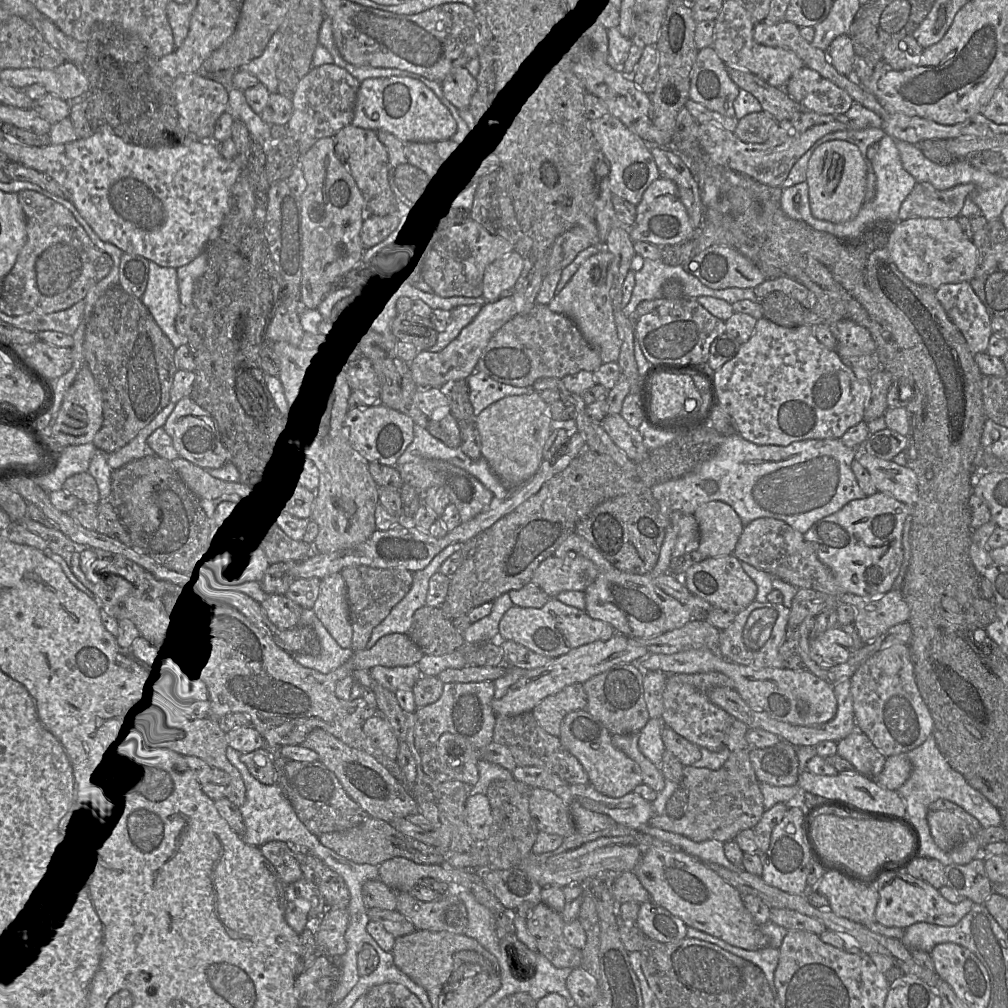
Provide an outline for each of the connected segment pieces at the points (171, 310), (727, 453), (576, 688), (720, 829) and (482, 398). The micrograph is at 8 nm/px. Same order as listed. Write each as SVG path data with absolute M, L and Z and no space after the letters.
M150 261L148 284L141 300L175 348L188 343L188 338L178 334L175 329L175 318L182 307L179 300L177 269Z
M737 433L721 437L721 444L693 471L655 484L651 491L659 511L669 516L674 511L693 515L701 505L722 501L735 510L744 526L759 518L775 518L805 534L816 522L837 512L850 501L867 497L858 485L851 467L858 454L858 447L846 446L840 439L809 439L787 446L758 445Z
M572 684L543 699L533 708L532 714L547 733L559 737L564 717L573 711L585 710L586 706L583 684Z
M749 749L732 751L718 770L684 766L681 785L687 792L684 815L680 818L654 815L649 826L683 835L695 842L727 842L735 840L740 831L754 828L765 812L760 781L751 764Z
M480 371L471 374L466 379L466 383L469 387L469 400L475 417L487 407L505 397L529 394L533 391L532 386L516 387L499 383Z

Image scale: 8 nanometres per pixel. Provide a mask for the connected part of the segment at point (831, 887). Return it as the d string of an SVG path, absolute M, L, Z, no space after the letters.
M825 873L813 889L825 896L830 910L853 922L870 925L876 921L878 903L876 888L856 885L838 873Z

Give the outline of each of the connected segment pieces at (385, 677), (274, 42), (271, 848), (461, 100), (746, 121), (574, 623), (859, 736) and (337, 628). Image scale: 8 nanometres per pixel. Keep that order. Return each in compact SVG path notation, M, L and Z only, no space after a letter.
M416 664L410 666L374 666L370 670L371 677L377 684L395 693L398 689L412 689L422 676Z
M277 30L269 40L263 54L246 64L241 65L237 70L248 72L257 77L270 94L278 92L278 81L276 69L281 59L282 33Z
M270 841L259 847L263 856L270 861L285 885L304 877L293 848L283 841Z
M466 67L453 69L441 82L444 96L458 109L470 109L477 82Z
M764 110L745 115L738 120L735 135L745 143L764 143L778 121Z
M549 598L541 608L516 605L509 608L500 620L498 640L514 641L538 654L556 658L581 645L608 640L615 633L615 628L608 622L594 619L585 610L562 603L557 598Z
M860 729L837 742L837 754L852 763L856 771L870 778L882 772L887 758Z
M341 573L320 579L318 595L312 610L341 647L351 647L352 627L346 586Z

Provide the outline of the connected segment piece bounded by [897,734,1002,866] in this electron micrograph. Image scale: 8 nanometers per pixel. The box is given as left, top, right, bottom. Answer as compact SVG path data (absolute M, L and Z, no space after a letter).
M932 734L923 744L907 752L907 756L912 765L912 772L897 792L906 804L907 817L920 834L920 857L934 858L940 861L944 866L953 863L949 855L936 845L927 822L927 815L930 811L929 806L938 799L946 799L957 804L976 818L983 828L1002 825L1002 819L997 808L994 807L984 795L974 789L961 773L949 765L937 747L937 743Z

